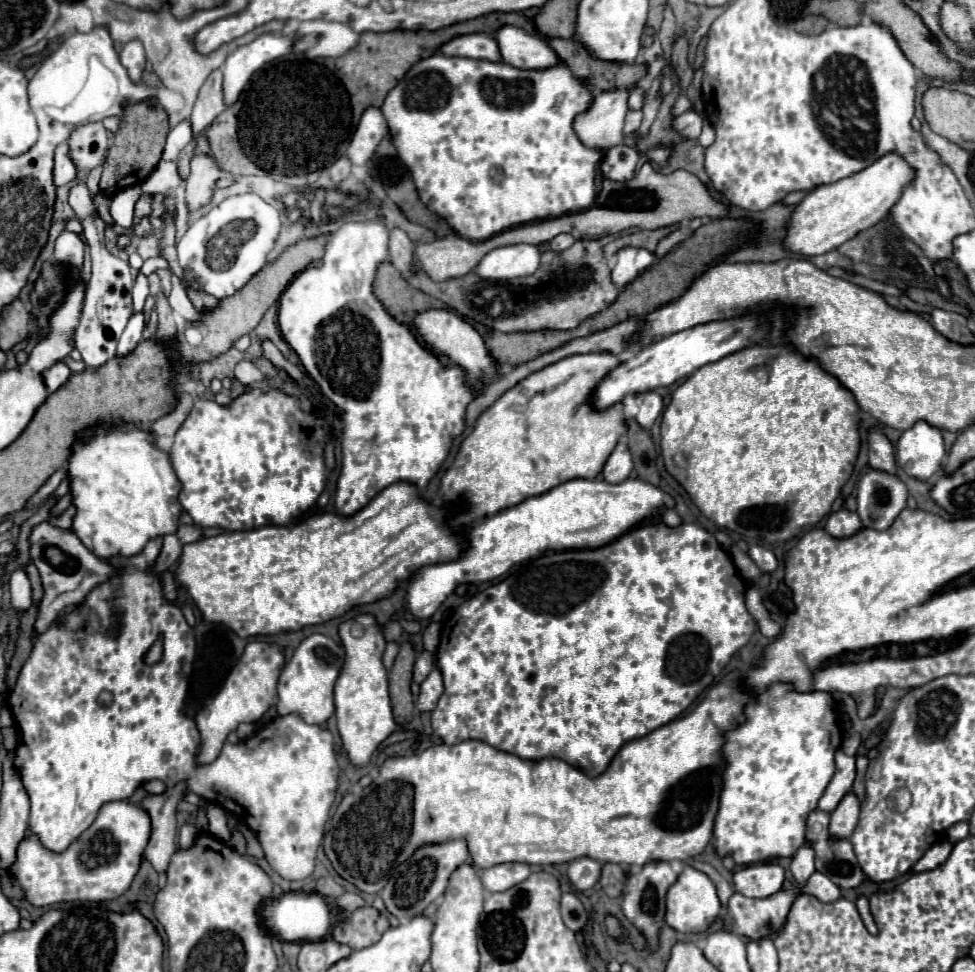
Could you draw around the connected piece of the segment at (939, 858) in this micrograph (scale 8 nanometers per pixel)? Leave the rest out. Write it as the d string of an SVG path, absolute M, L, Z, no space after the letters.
M942 840L938 844L934 844L914 866L912 872L926 872L926 870L934 870L938 868L952 852L952 844L948 840Z

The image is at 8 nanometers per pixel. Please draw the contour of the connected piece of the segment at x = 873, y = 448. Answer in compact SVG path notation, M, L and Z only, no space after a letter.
M874 426L868 434L868 456L870 466L876 470L890 470L890 474L896 472L896 460L894 460L894 446L886 438L880 426Z

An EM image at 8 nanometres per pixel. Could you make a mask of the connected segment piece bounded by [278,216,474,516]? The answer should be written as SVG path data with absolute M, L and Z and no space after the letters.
M376 216L374 220L364 220L364 222L348 222L334 236L330 236L320 266L308 266L302 274L298 274L292 280L292 284L284 290L284 294L280 296L280 306L278 306L278 326L282 330L284 340L300 356L302 366L316 380L322 394L328 396L334 404L338 404L338 408L344 410L344 416L342 416L342 422L344 422L344 432L342 432L342 472L340 472L340 478L338 478L336 500L334 500L336 514L340 514L340 516L354 516L378 492L382 492L384 488L388 488L390 484L396 484L396 482L410 482L410 484L418 486L418 490L424 490L428 486L430 478L438 472L440 464L446 460L452 438L456 438L456 436L460 436L464 432L464 412L466 412L468 402L474 398L472 388L466 386L462 368L458 368L458 366L442 366L442 362L428 348L424 348L418 342L418 338L414 336L414 332L408 326L398 324L394 318L390 318L386 314L382 304L372 294L372 282L374 282L376 266L386 260L386 254L388 254L388 228L386 228L382 216Z

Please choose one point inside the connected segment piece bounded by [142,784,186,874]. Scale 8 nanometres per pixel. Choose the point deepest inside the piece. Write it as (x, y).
(162, 808)

